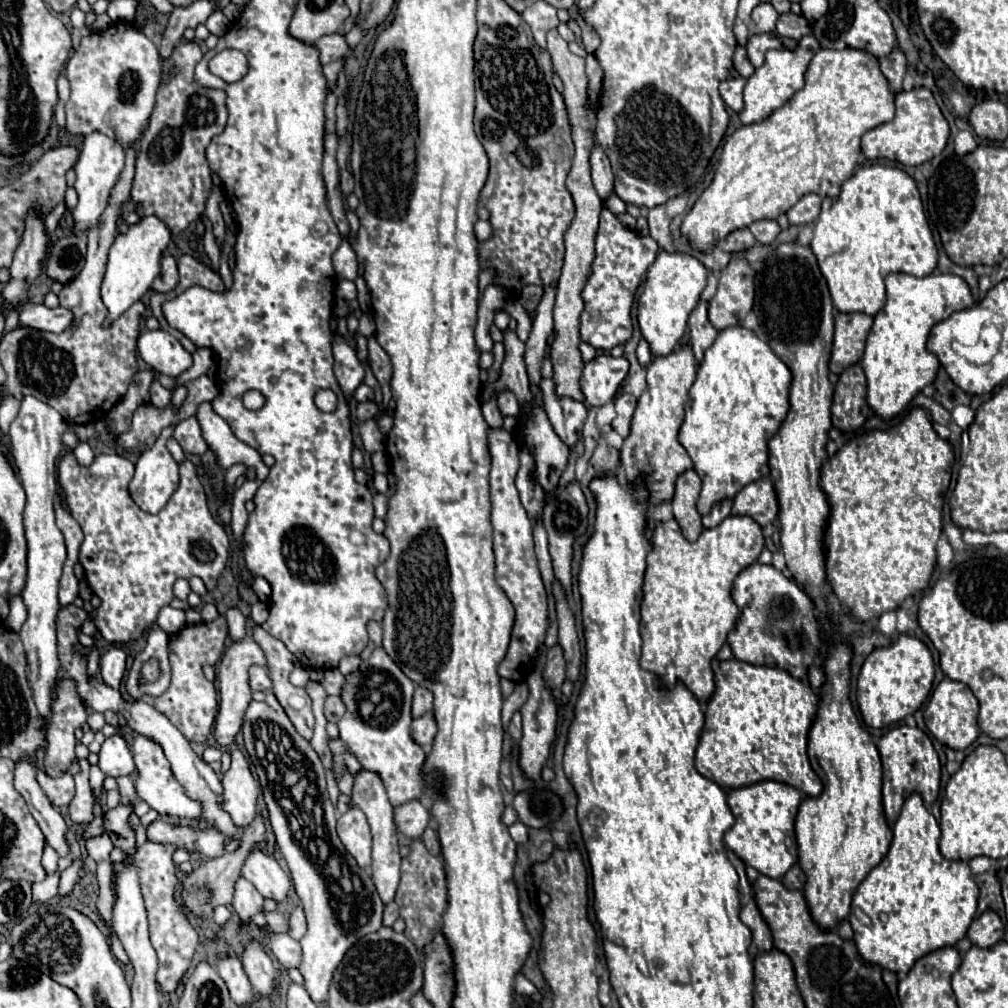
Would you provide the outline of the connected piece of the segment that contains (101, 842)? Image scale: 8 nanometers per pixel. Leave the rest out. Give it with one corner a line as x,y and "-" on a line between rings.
106,834
98,836
98,838
92,838
86,842
86,848
88,848
88,854
96,860
96,862
102,862
102,860
110,860
110,852
112,852
112,842

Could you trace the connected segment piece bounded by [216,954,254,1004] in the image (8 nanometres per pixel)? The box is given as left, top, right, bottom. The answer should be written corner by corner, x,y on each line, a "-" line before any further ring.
228,954
224,958
218,958
216,960
216,970
222,976
222,980
226,982
228,990
230,990
230,996
236,1004
246,1004
246,1002
254,1000
250,980
248,980
238,956

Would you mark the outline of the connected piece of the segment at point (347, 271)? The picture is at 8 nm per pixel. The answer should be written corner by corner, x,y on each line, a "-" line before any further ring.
342,240
340,248
334,252
332,262
334,262
334,270
336,270
338,278
356,280
356,276
358,276
358,260
356,260
356,252
348,244
348,240

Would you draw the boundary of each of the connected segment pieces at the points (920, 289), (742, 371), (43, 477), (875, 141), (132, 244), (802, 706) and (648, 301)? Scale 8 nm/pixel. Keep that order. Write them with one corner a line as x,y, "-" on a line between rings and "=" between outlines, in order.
934,272
934,274
928,274
924,278
916,278
916,276
910,276
910,274
888,274
886,278
886,304
884,308
874,316
874,326
868,334
868,340
866,340
866,350
864,350
864,356
862,356
862,370
868,378
868,406
882,418
882,420
892,420
896,418
900,412
904,412
904,408
910,404
910,400
922,392
924,386
932,384
934,378
936,378
936,372
940,368
940,362
934,354
930,354
926,350
926,340
928,340
928,334
930,330
946,320
948,316
952,316
954,312
958,310
966,310
974,304
974,298
970,294
970,288
968,284
960,278
960,276
954,276
954,274
940,274
940,272
=
742,326
722,330
704,352
704,362
690,388
690,408
678,434
702,480
698,500
698,512
702,516
716,502
732,500
746,484
770,476
768,442
790,410
790,380
788,366
766,342
=
26,396
22,400
20,412
10,424
12,456
28,498
24,510
24,528
28,540
28,578
22,590
22,600
28,608
28,618
20,628
20,638
28,656
28,680
34,692
34,702
42,718
46,718
50,712
52,690
56,686
56,672
60,666
56,656
56,614
60,610
58,582
62,574
62,564
66,560
66,546
64,536
54,522
52,502
58,492
56,458
60,456
62,436
66,430
68,424
64,422
64,418
52,406
36,400
34,396
=
912,88
910,92
896,94
896,116
862,136
862,154
868,160
886,158
904,166
920,166
938,156
950,136
946,118
942,116
934,96
926,88
=
158,216
140,218
140,222
130,224
126,234
116,238
116,242
110,248
108,268
102,282
102,300
108,308
106,324
110,324
114,318
118,318
146,294
146,290
152,286
152,280
160,272
160,258
168,244
170,244
170,230
166,222
160,220
=
726,660
712,664
716,690
706,706
706,726
702,730
700,744
696,748
696,770
716,782
724,790
752,786
762,780
784,782
794,786
796,790
804,792
806,796
820,796
822,784
820,778
814,774
806,746
808,746
808,732
818,712
818,696
812,692
810,686
792,678
788,672
770,666
754,666
740,660
=
664,250
656,256
638,298
640,332
650,344
654,356
668,356
678,346
682,334
686,332
688,316
698,306
700,292
706,288
706,274
708,270
694,256
670,254

